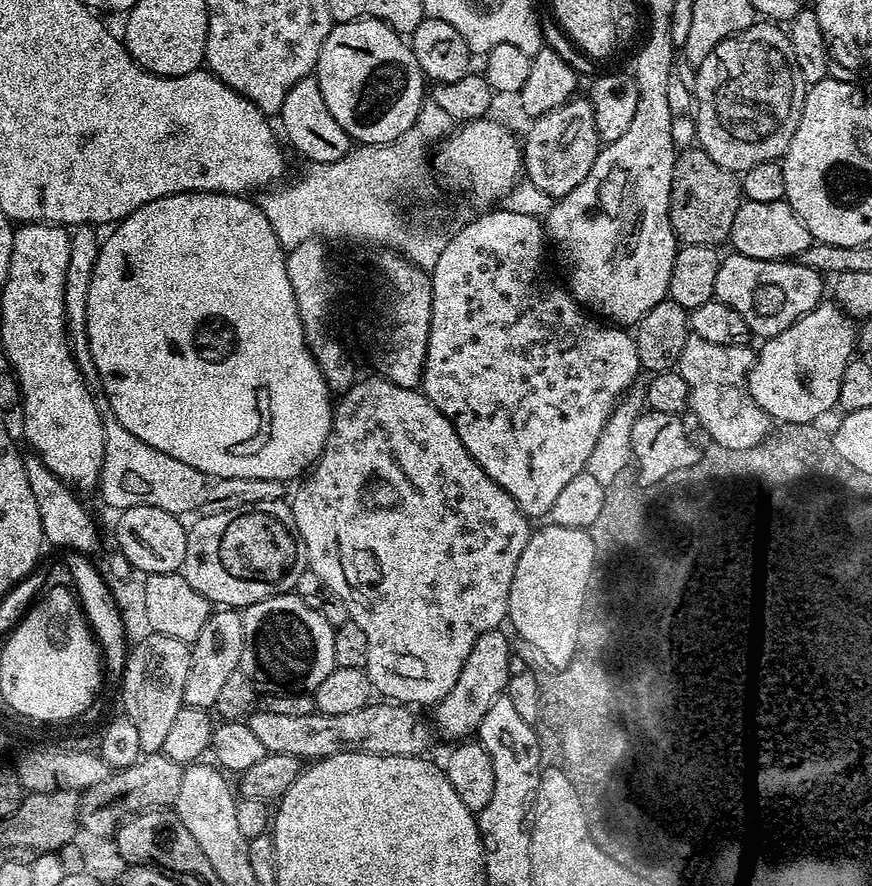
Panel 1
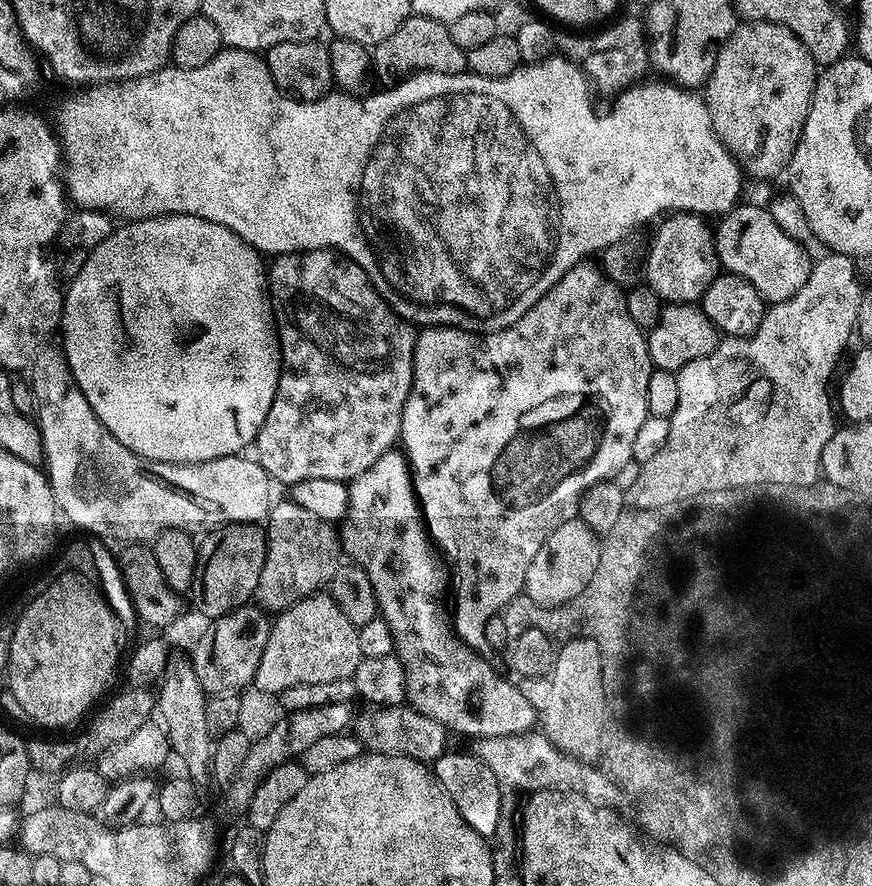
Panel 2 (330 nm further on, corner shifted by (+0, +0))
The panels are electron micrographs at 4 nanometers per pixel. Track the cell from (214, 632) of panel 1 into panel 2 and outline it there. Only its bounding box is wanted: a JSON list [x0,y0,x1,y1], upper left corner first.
[255,498,342,614]

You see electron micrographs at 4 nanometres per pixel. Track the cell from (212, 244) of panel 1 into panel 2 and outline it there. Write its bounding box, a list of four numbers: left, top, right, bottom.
[58,216,281,464]

